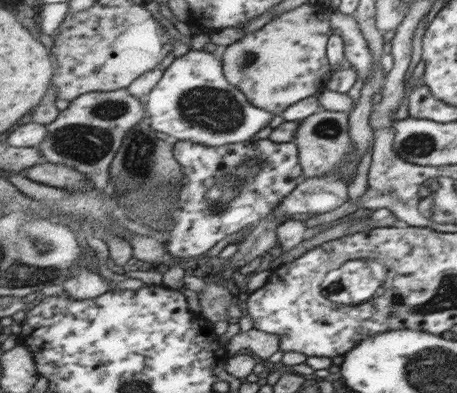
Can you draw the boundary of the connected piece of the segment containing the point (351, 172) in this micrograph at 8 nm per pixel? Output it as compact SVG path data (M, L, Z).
M317 111L297 125L292 141L298 145L297 156L306 178L334 172L348 185L353 181L360 159L357 159L355 147L348 135L348 114L349 112Z

